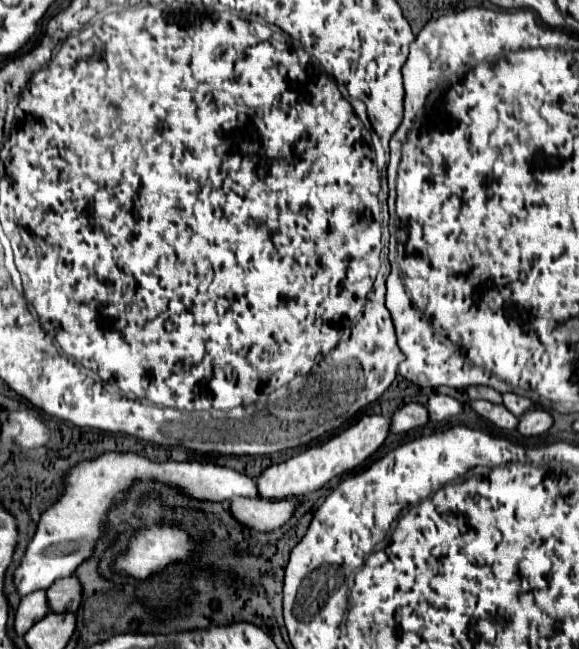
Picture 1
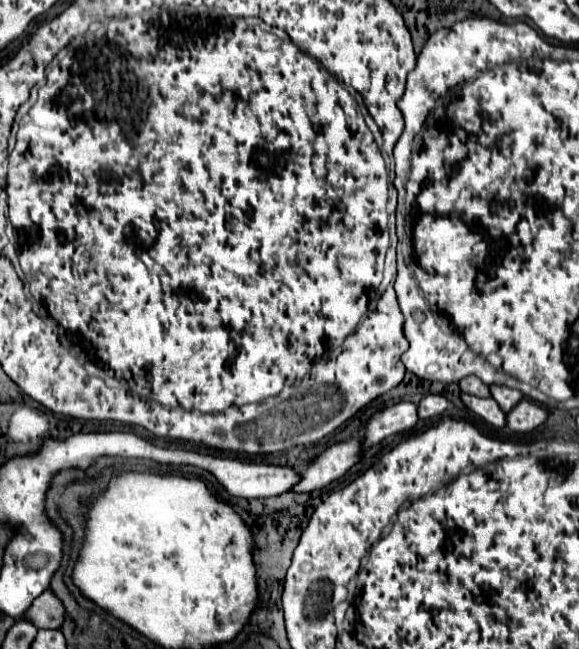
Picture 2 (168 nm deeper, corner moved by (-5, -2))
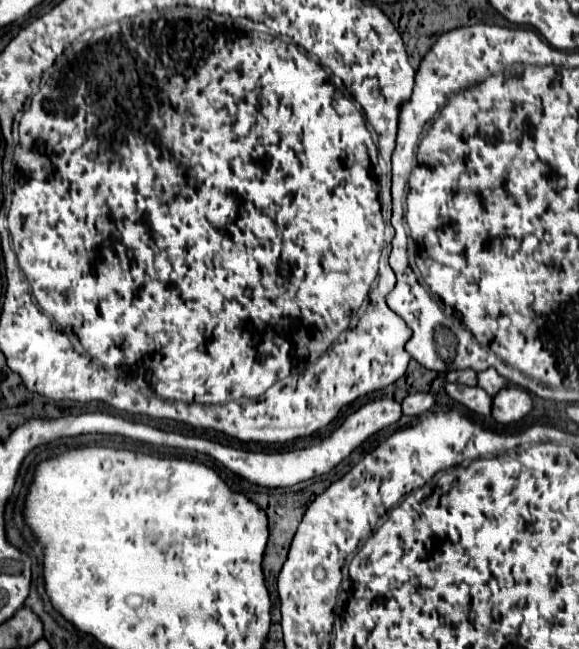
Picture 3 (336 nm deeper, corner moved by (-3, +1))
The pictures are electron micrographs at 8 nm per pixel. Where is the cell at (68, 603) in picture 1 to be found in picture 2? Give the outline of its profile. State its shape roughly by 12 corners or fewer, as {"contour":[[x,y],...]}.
{"contour":[[45,590],[21,618],[39,630],[63,624],[63,604]]}

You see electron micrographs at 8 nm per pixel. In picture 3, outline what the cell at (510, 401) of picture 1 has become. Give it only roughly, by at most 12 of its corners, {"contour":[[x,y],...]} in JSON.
{"contour":[[495,369],[477,375],[479,387],[495,397],[509,387]]}

